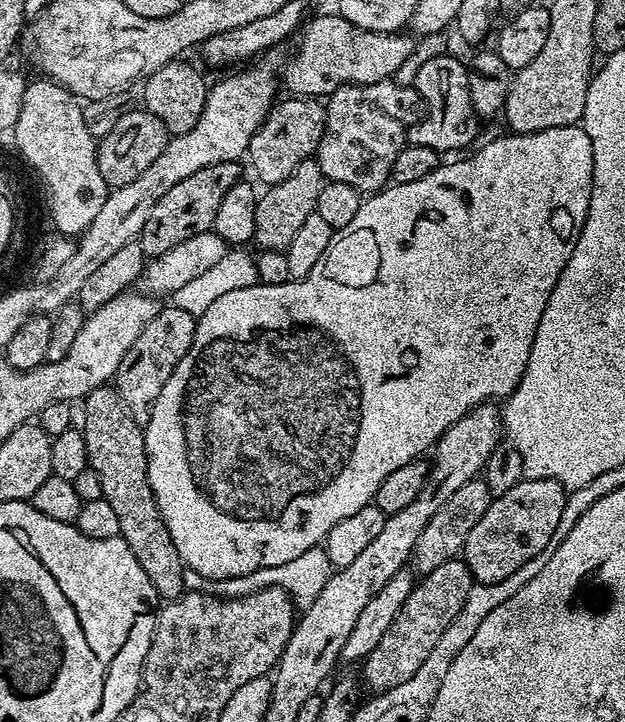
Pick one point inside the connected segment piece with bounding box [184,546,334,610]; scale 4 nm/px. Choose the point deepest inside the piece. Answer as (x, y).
(303, 577)

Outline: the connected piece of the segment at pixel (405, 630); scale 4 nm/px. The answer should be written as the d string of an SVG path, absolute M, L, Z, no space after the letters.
M460 558L442 562L442 566L423 573L417 579L410 598L406 598L406 602L402 602L402 610L398 610L398 618L390 622L390 630L386 630L378 646L374 646L362 662L364 680L373 688L373 693L388 692L414 678L418 666L430 658L430 650L434 650L438 638L442 638L442 630L458 618L458 610L462 610L462 602L466 602L466 594L470 594L473 583L470 570Z

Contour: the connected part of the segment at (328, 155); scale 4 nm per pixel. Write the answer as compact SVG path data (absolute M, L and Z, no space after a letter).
M395 79L379 80L369 84L347 84L334 90L327 97L324 113L326 126L322 142L316 147L314 159L320 167L325 181L346 182L354 186L361 194L375 194L389 183L394 166L394 158L406 145L406 123L408 111L418 104L418 93L415 87L396 83Z

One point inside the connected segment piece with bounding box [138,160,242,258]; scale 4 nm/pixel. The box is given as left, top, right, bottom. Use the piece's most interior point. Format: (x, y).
(190, 208)

